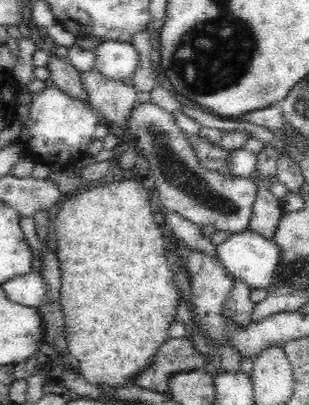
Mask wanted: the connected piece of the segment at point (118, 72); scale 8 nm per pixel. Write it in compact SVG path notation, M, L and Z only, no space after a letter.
M105 40L92 52L96 55L94 67L103 77L127 83L139 66L139 56L131 43Z

